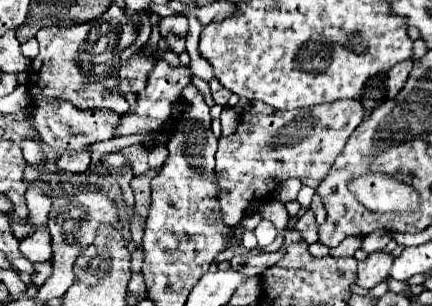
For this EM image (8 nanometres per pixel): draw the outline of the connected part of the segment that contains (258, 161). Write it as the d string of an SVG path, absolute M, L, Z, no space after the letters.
M359 100L289 112L271 110L271 106L263 102L251 102L251 108L243 112L237 130L231 136L219 138L215 182L219 186L223 224L235 228L247 206L253 200L267 200L283 180L299 178L301 184L317 188L331 170L347 138L363 122L363 116L365 110Z

